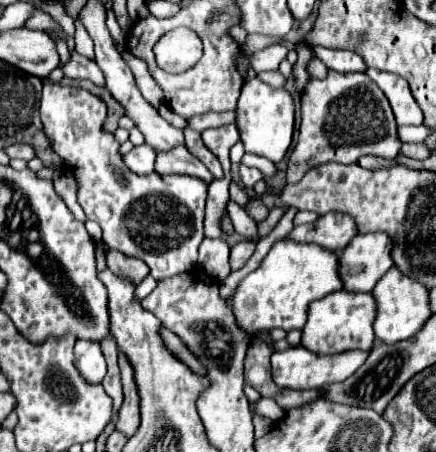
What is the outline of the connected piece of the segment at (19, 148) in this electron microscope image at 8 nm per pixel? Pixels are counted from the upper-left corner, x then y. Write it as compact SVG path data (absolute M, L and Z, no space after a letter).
M12 144L12 146L4 148L4 152L6 152L10 158L22 158L22 160L32 160L32 158L34 158L32 146L24 146L24 144Z

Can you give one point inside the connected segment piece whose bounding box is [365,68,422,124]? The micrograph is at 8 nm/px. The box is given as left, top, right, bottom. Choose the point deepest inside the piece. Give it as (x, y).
(406, 110)

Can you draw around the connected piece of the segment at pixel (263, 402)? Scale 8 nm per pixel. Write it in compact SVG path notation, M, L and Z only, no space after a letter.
M260 398L260 400L252 402L250 410L252 410L252 414L262 414L264 418L270 418L272 422L284 418L284 410L272 398Z

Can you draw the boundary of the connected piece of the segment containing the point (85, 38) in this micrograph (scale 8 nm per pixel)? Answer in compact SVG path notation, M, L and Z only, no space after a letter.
M76 24L76 50L78 50L78 54L94 60L94 44L82 24Z

